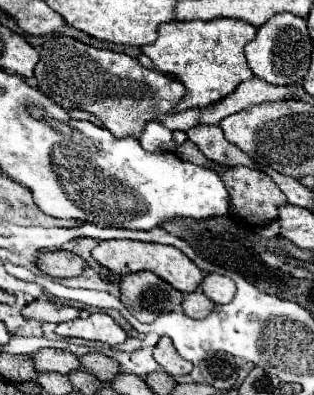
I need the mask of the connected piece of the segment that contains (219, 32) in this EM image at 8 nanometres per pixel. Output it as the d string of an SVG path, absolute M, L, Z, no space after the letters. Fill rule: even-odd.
M214 18L214 20L194 20L194 22L178 22L176 20L176 22L160 24L156 42L142 46L142 54L146 54L154 62L156 70L162 70L166 74L174 74L188 88L188 94L180 100L176 110L188 110L188 108L194 108L194 106L204 108L208 104L214 104L214 102L222 100L240 82L254 76L250 72L248 64L246 64L246 58L244 58L244 46L254 36L256 36L256 28L252 24L248 24L248 22L238 20L238 18Z

